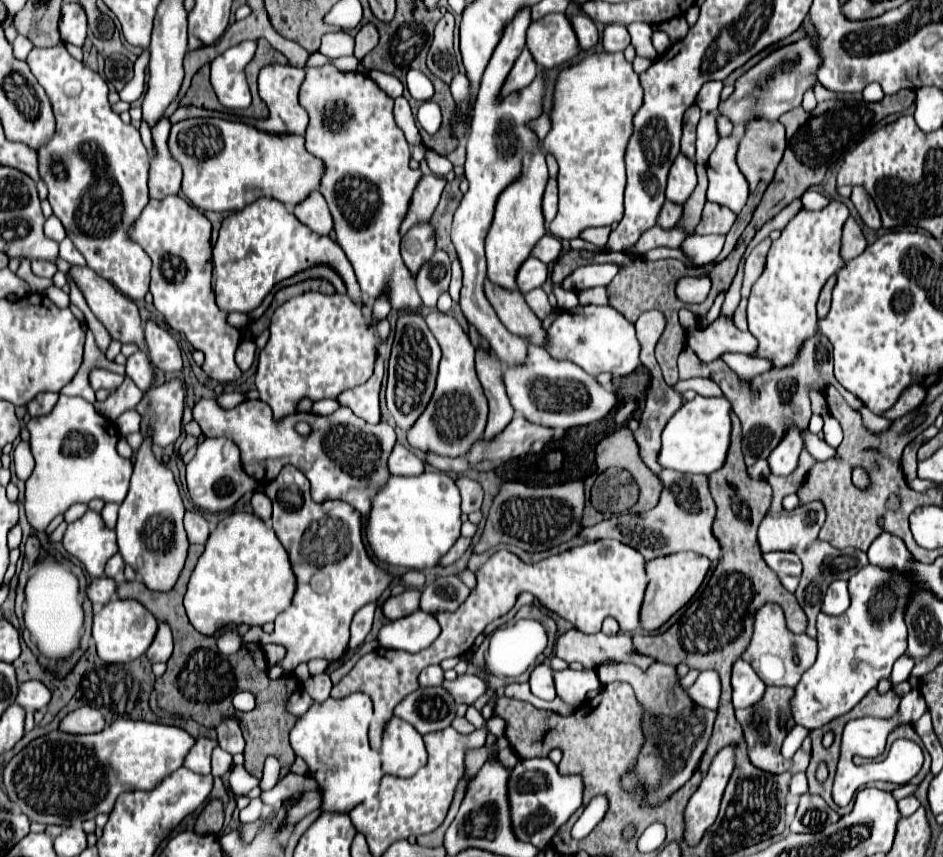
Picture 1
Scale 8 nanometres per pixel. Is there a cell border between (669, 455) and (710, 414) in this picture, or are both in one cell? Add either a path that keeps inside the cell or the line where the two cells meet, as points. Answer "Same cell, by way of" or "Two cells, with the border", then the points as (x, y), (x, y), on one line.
Same cell, by way of (692, 437)

